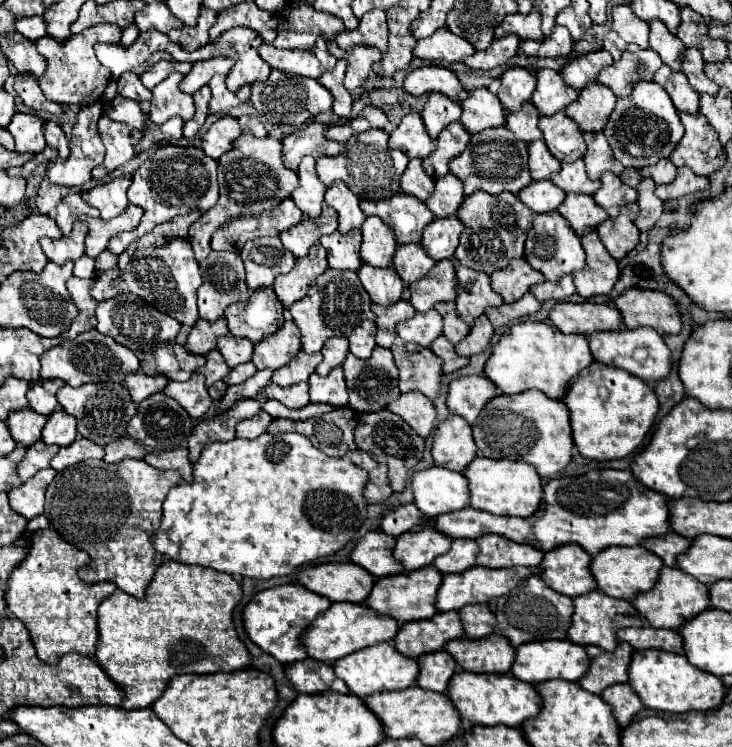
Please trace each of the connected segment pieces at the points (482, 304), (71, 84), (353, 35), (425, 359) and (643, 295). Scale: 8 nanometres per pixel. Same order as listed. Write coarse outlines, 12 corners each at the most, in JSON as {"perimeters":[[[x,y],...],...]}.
{"perimeters":[[[458,265],[456,311],[470,325],[502,305],[490,277]],[[94,25],[64,43],[36,47],[48,61],[38,79],[62,105],[100,101],[112,75],[96,41],[118,43],[122,29]],[[382,9],[362,15],[354,31],[338,33],[342,49],[354,45],[378,47],[388,43],[386,13]],[[418,343],[390,347],[400,391],[436,399],[442,363]],[[630,287],[612,303],[628,329],[674,335],[682,319],[662,291]]]}

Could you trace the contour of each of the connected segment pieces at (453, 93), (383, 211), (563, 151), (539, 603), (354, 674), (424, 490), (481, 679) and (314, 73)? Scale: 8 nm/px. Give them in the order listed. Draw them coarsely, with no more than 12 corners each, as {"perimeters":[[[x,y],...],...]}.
{"perimeters":[[[436,65],[414,69],[404,79],[410,95],[444,93],[464,99],[458,77]],[[402,191],[362,201],[366,215],[382,217],[400,245],[420,243],[432,211]],[[562,111],[542,115],[548,151],[560,161],[586,151],[580,127]],[[540,577],[496,599],[512,647],[566,639],[574,605]],[[376,643],[334,661],[364,699],[416,685],[416,659]],[[428,467],[412,475],[414,505],[434,517],[468,507],[462,473]],[[458,671],[448,697],[474,725],[520,727],[540,695],[510,673]],[[326,39],[310,51],[260,45],[260,57],[274,69],[318,79],[334,69]]]}

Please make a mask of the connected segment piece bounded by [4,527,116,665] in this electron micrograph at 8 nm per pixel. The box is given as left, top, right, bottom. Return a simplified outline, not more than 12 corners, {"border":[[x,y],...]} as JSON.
{"border":[[30,535],[4,589],[38,659],[96,651],[96,609],[82,549]]}

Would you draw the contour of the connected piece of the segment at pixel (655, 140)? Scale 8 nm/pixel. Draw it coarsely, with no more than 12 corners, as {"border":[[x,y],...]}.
{"border":[[638,81],[604,127],[624,167],[668,159],[682,139],[670,95]]}

